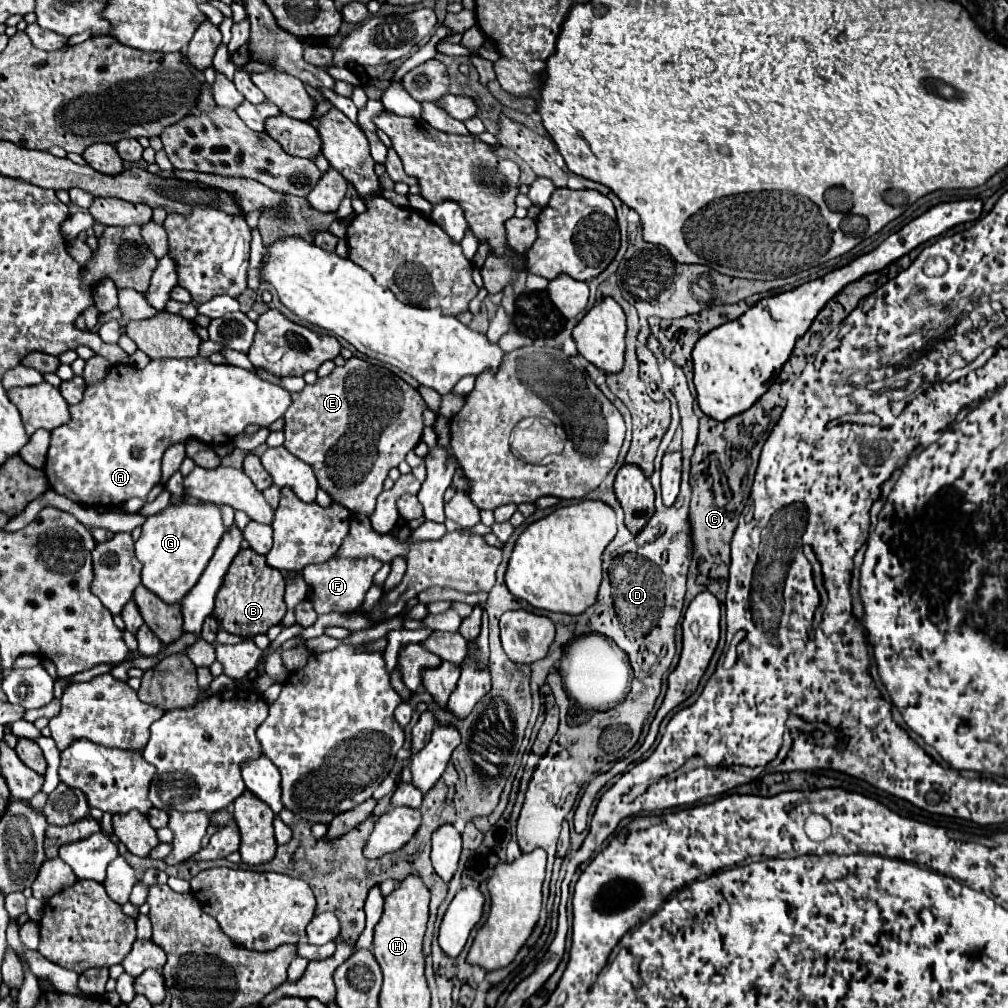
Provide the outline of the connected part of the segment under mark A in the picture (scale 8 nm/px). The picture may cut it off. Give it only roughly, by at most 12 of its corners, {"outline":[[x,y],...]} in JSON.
{"outline":[[208,358],[116,364],[52,432],[52,490],[146,500],[170,444],[292,396]]}

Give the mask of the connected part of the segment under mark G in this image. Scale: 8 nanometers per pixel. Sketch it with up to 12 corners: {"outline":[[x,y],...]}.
{"outline":[[170,504],[136,540],[142,584],[182,602],[222,534],[218,504]]}

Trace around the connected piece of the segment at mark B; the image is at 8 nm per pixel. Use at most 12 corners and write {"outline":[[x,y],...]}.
{"outline":[[246,548],[212,612],[232,634],[266,634],[286,614],[284,576]]}

